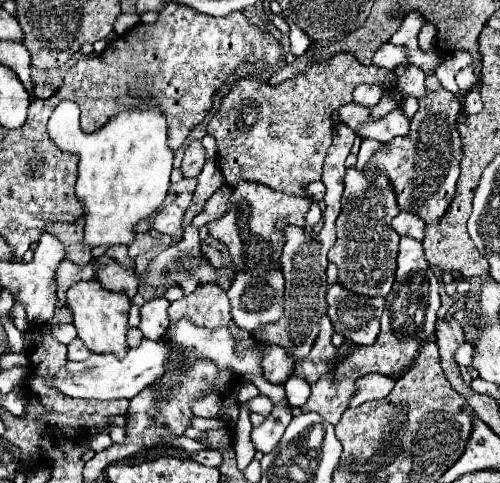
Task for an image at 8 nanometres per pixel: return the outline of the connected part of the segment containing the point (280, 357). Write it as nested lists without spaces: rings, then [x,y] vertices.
[[[269,345],[263,359],[261,359],[261,369],[263,369],[263,377],[269,383],[275,385],[283,385],[293,369],[293,359],[285,353],[285,349],[277,347],[277,345]]]

